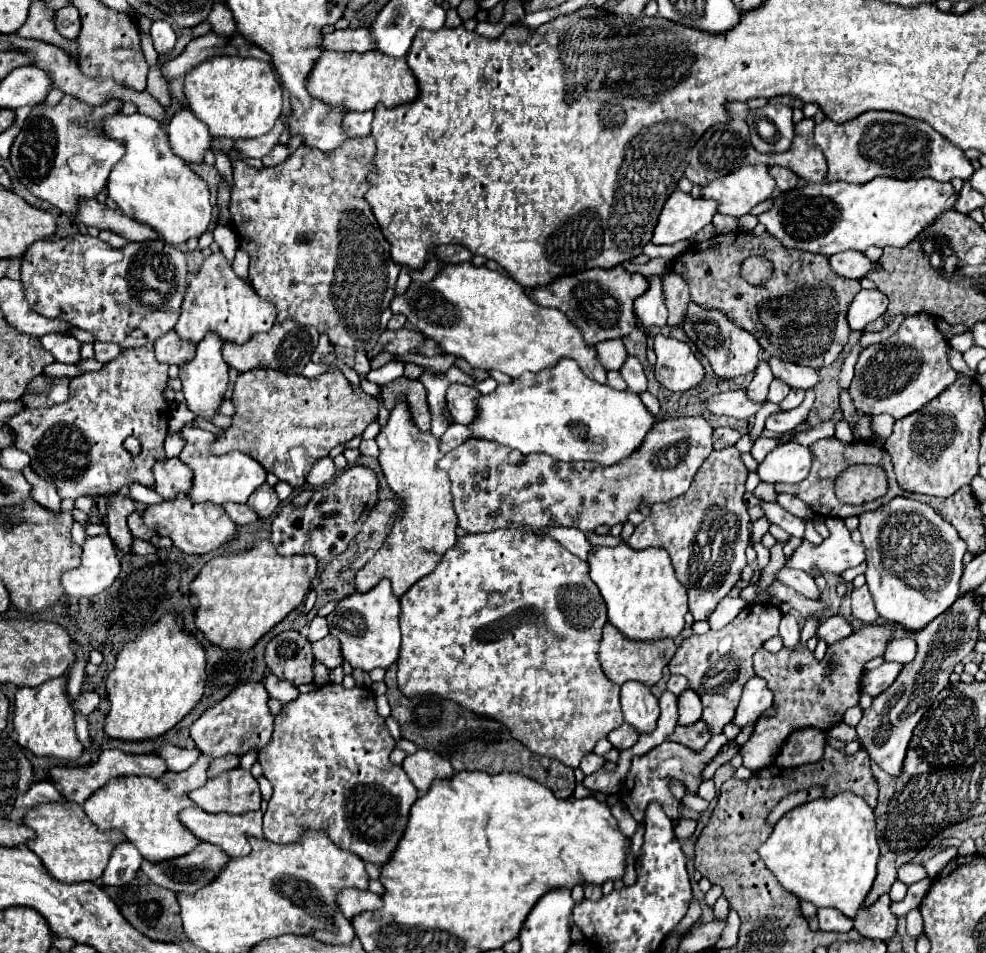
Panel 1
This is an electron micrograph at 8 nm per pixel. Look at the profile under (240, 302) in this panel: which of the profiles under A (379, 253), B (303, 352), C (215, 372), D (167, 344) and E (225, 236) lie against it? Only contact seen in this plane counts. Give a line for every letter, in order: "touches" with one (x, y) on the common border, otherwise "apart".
A: touches (266, 301)
B: touches (251, 337)
C: touches (209, 334)
D: touches (182, 341)
E: touches (225, 257)

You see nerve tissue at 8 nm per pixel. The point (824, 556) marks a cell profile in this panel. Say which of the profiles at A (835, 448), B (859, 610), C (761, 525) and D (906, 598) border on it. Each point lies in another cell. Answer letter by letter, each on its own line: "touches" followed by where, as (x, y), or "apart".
A: touches (834, 516)
B: apart
C: apart
D: touches (864, 551)

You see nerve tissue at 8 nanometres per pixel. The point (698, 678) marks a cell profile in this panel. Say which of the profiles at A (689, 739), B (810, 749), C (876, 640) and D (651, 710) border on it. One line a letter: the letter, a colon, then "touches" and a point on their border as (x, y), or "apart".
A: touches (707, 726)
B: apart
C: touches (753, 661)
D: apart

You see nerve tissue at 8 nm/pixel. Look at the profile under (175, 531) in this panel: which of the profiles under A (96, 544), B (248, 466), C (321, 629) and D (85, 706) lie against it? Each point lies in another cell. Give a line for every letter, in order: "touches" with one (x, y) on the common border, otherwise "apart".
A: apart
B: touches (203, 501)
C: apart
D: apart

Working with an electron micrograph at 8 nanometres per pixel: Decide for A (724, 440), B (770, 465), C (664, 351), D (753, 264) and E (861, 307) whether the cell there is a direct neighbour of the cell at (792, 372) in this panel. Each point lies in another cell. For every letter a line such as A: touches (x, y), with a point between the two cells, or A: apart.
A: apart
B: apart
C: apart
D: apart
E: apart

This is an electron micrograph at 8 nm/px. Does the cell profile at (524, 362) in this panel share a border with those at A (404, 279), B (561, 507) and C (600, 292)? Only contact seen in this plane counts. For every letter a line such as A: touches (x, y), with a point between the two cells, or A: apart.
A: touches (405, 291)
B: apart
C: touches (566, 317)

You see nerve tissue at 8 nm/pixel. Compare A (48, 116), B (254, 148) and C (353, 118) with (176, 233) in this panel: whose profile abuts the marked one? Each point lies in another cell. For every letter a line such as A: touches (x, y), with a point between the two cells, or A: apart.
A: touches (110, 139)
B: apart
C: apart

